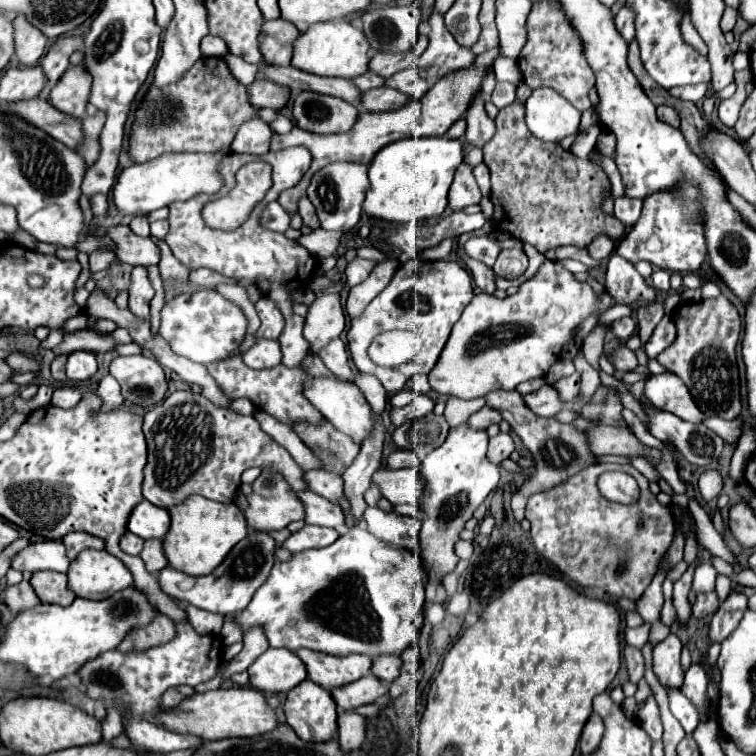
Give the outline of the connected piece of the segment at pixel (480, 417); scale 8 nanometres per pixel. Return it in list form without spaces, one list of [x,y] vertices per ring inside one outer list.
[[[483,407],[481,411],[477,411],[477,413],[473,413],[473,415],[469,417],[467,425],[481,431],[481,429],[487,429],[489,425],[493,425],[493,423],[499,423],[499,421],[501,421],[501,415],[497,417],[497,411],[493,411],[493,409],[489,409],[489,407]]]

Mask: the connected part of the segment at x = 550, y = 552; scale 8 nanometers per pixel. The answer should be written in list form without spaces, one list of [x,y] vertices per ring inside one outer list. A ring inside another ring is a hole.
[[[597,463],[569,477],[549,491],[529,497],[525,519],[531,523],[535,549],[559,567],[563,575],[583,587],[599,587],[609,595],[637,601],[655,577],[661,555],[673,541],[675,523],[665,505],[649,491],[649,481],[631,465]],[[605,471],[623,471],[635,477],[641,497],[635,505],[617,505],[605,499],[597,489],[597,477]],[[619,561],[627,563],[621,577],[615,575]]]

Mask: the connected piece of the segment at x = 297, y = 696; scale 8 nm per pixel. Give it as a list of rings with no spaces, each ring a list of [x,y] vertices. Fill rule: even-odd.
[[[305,679],[301,685],[291,689],[287,693],[287,701],[285,701],[283,709],[285,709],[287,725],[291,725],[293,731],[297,733],[297,737],[301,737],[303,741],[327,743],[337,737],[337,713],[335,713],[333,697],[329,697],[329,691],[315,685],[313,681]]]

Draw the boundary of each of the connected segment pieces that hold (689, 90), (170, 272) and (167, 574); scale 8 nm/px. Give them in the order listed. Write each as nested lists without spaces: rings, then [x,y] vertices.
[[[697,83],[697,85],[685,85],[685,87],[673,87],[667,91],[671,97],[677,97],[677,99],[683,99],[683,101],[701,101],[707,93],[707,85],[705,83]]]
[[[153,239],[153,241],[155,241],[155,243],[159,245],[159,249],[161,249],[161,263],[159,263],[161,277],[163,277],[163,279],[175,277],[175,279],[185,281],[185,279],[189,277],[189,267],[185,267],[183,263],[179,263],[179,261],[173,257],[171,249],[169,249],[163,241],[157,241],[157,239]]]
[[[253,529],[245,537],[245,541],[237,543],[229,557],[209,575],[203,577],[191,577],[183,571],[177,571],[173,567],[165,567],[159,571],[159,587],[163,593],[167,593],[175,601],[187,601],[199,609],[219,613],[219,615],[237,615],[241,613],[253,599],[253,593],[261,587],[261,581],[269,575],[269,569],[273,567],[275,541],[267,533],[255,533]]]

